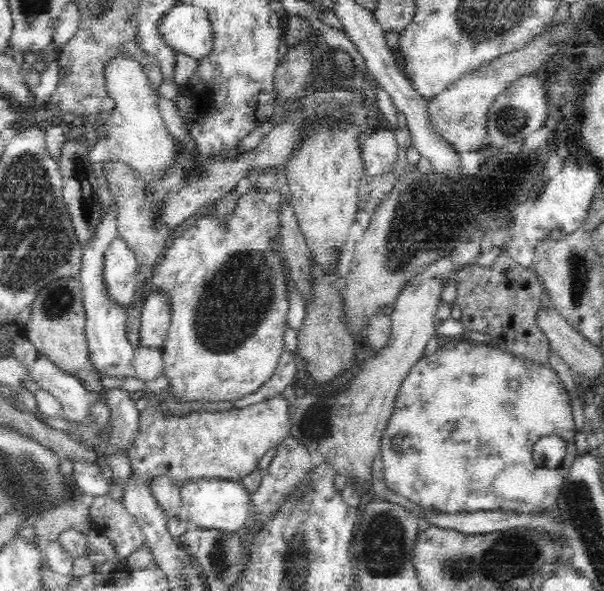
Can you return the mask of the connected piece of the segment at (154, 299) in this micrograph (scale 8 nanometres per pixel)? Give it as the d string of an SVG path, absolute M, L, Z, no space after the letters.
M162 290L154 294L150 292L140 314L140 334L136 338L136 344L146 348L160 348L168 338L170 314L170 298Z

